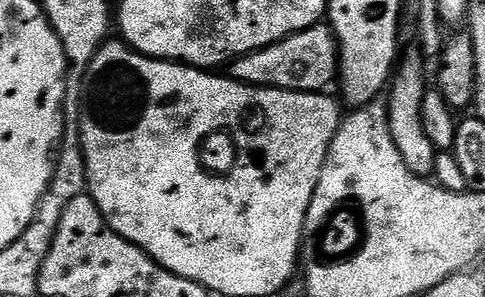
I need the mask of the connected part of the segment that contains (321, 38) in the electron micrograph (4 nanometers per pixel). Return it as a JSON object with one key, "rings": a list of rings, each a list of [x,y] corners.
{"rings":[[[317,24],[284,38],[281,42],[270,44],[261,50],[255,50],[252,54],[241,54],[230,66],[231,77],[238,82],[244,82],[247,86],[265,86],[271,90],[297,90],[307,94],[324,92],[328,85],[335,83],[340,69],[340,46],[336,42],[336,33],[327,24]]]}

